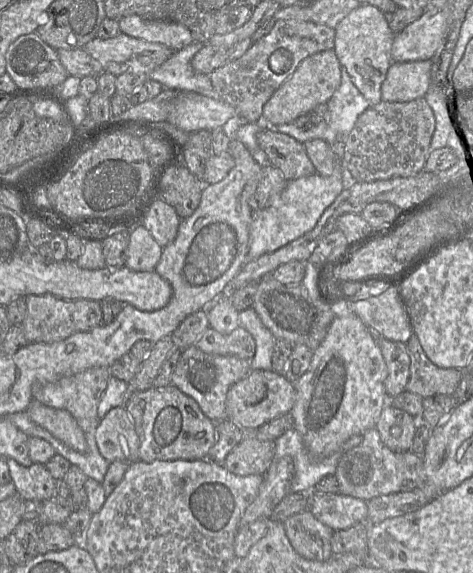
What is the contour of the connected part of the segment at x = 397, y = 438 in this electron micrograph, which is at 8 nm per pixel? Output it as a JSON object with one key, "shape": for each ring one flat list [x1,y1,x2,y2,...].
{"shape":[[386,404,375,425,385,446,394,452,410,451,418,419,407,412]]}

